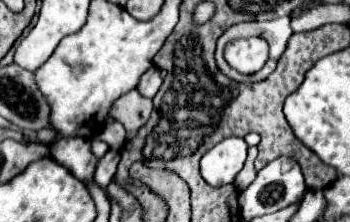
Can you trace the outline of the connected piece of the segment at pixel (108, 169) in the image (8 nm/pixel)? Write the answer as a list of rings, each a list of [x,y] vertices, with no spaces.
[[[107,151],[105,153],[105,159],[99,161],[97,165],[97,171],[95,171],[95,181],[101,185],[101,187],[107,187],[109,181],[113,179],[115,171],[117,171],[117,163],[119,163],[119,151]]]

